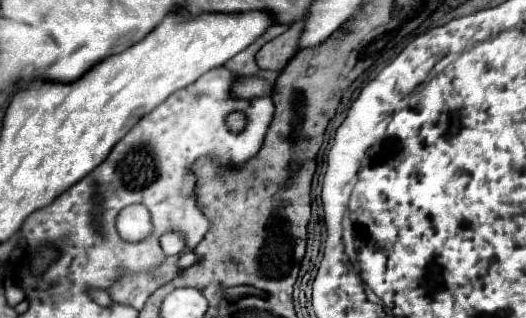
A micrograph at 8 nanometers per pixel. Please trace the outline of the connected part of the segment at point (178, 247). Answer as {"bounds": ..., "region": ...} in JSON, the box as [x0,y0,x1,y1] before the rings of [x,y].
{"bounds":[160,233,184,255],"region":[[[166,233],[160,237],[160,245],[166,255],[178,255],[184,249],[184,239],[180,239],[176,233]]]}

